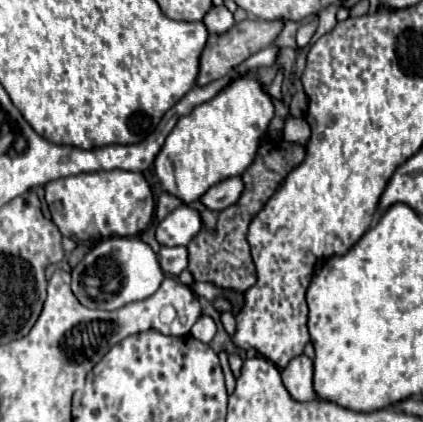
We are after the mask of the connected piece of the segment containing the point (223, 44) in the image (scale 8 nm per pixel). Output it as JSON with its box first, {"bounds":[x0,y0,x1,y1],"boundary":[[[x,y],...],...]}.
{"bounds":[197,18,285,86],"boundary":[[[247,18],[223,34],[209,34],[207,46],[201,54],[197,84],[205,86],[213,80],[219,80],[223,76],[231,74],[233,68],[239,66],[243,60],[247,60],[251,54],[271,46],[275,42],[275,38],[279,36],[279,32],[283,30],[283,26],[285,26],[285,22],[265,22],[265,20],[257,20],[257,18]]]}

